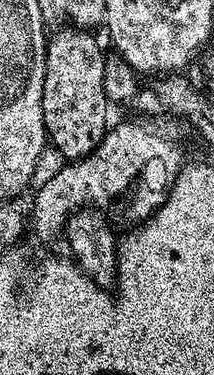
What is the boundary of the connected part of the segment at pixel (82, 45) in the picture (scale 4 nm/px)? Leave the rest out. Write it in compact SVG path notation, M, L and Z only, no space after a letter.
M64 25L61 31L47 36L46 77L42 85L42 117L49 144L65 156L65 160L82 159L102 141L110 126L110 104L104 88L105 48L96 44L91 30Z

